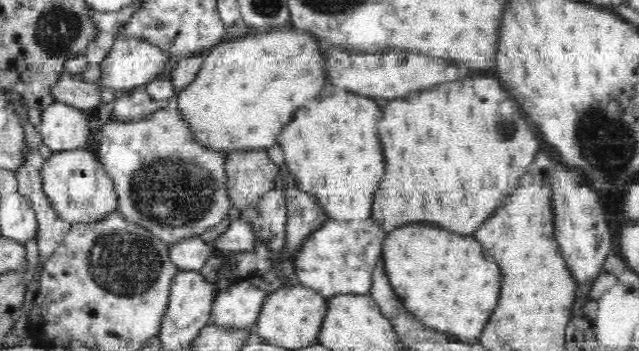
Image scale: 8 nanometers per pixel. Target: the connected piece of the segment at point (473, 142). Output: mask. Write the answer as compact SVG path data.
M463 75L457 81L441 84L436 88L422 92L412 92L408 96L389 101L386 107L382 109L382 121L380 121L380 133L378 133L378 137L382 137L382 151L386 153L386 177L382 177L380 189L374 197L372 221L377 224L380 223L382 229L388 231L388 233L394 231L396 227L402 227L402 225L412 223L412 221L428 221L434 226L440 225L446 231L454 231L454 233L460 233L460 235L474 233L494 213L494 209L498 209L509 198L509 195L517 189L524 171L533 163L538 151L540 151L540 139L526 125L524 113L516 101L512 101L512 97L508 91L503 89L496 77L480 77L480 75L468 77Z

